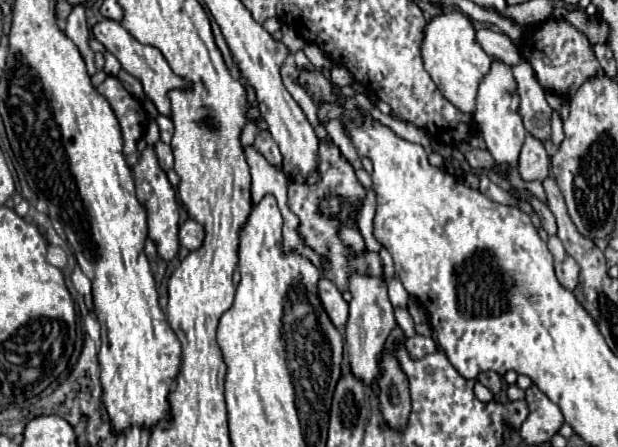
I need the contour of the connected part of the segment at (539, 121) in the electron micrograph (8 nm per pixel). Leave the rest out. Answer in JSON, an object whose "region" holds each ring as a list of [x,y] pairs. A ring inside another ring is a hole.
{"region":[[[520,63],[512,67],[514,79],[518,83],[518,95],[520,95],[520,115],[524,119],[526,131],[540,139],[542,143],[550,139],[550,105],[546,103],[546,93],[540,87],[534,69],[530,63]]]}

